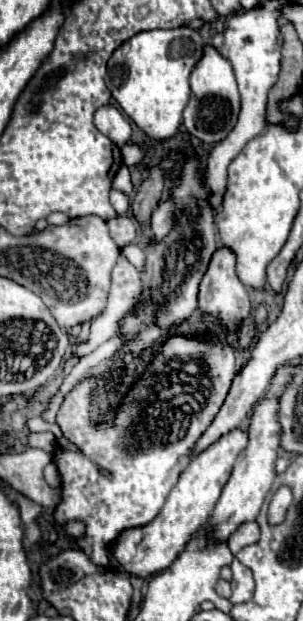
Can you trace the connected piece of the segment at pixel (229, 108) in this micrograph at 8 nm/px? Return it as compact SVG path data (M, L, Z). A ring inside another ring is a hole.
M206 46L202 60L196 64L196 68L190 74L190 86L194 94L184 110L184 126L188 134L206 144L216 144L224 140L228 132L234 128L240 112L240 94L238 94L238 86L236 86L236 78L230 62L222 58L212 46Z

